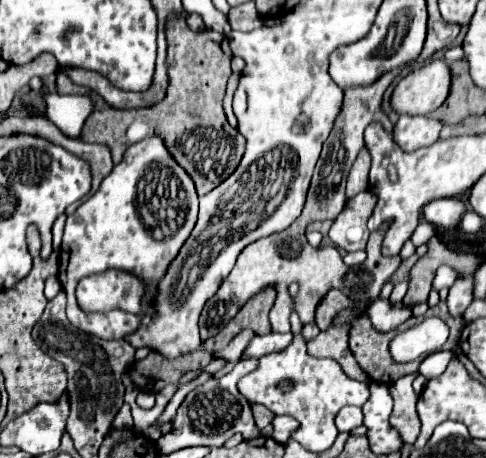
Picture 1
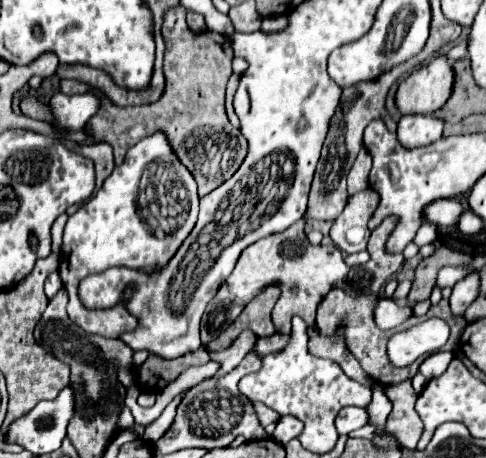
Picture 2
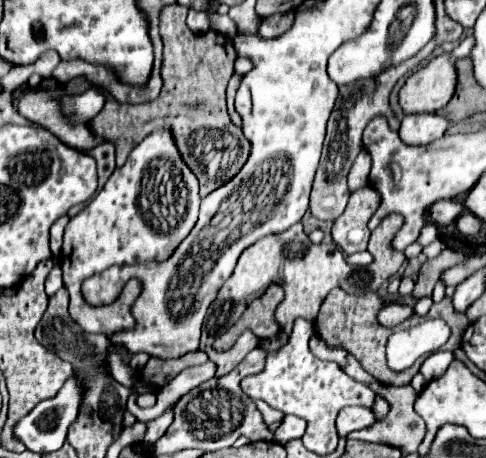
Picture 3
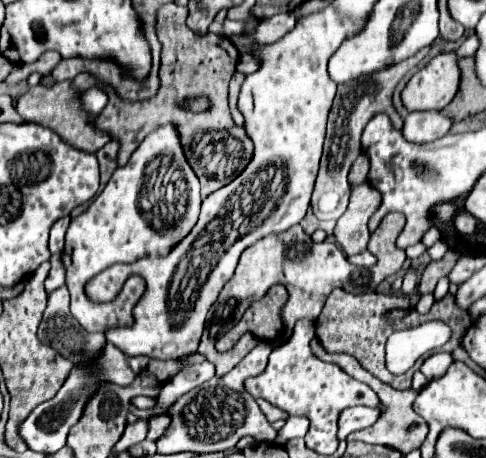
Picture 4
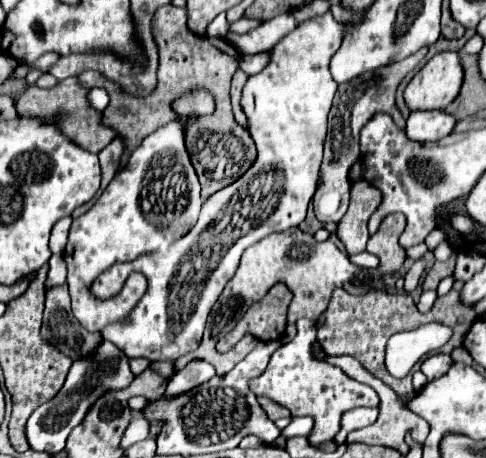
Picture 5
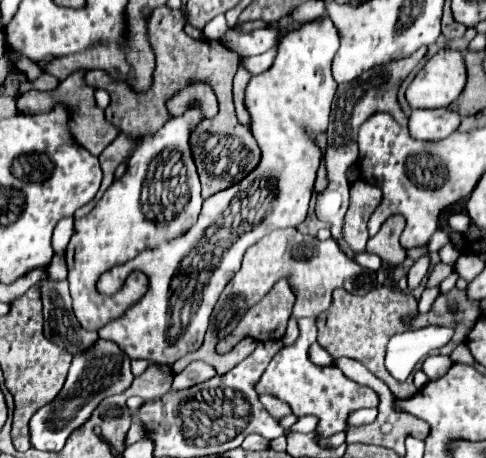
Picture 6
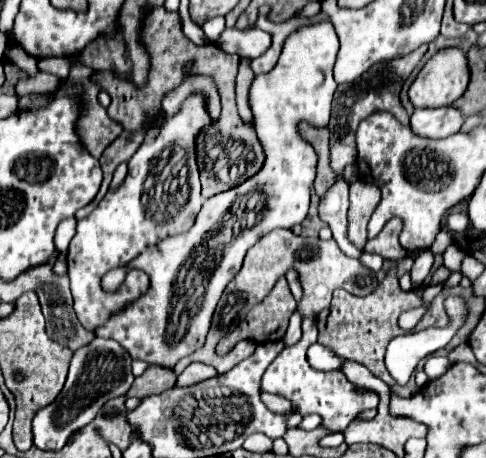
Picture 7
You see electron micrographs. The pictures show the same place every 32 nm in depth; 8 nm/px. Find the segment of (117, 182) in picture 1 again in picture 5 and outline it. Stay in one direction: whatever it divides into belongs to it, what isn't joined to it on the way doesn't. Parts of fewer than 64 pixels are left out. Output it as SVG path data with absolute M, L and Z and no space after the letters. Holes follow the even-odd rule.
M170 122L142 140L142 144L132 152L128 166L116 172L116 176L112 178L108 188L102 192L102 196L96 200L96 204L86 214L76 218L70 226L68 244L64 250L64 262L68 264L68 280L66 282L70 288L70 296L72 296L72 314L86 330L100 332L108 324L128 319L130 311L146 292L146 278L142 274L130 274L124 288L114 298L96 300L90 294L92 280L100 272L110 268L112 264L132 262L146 252L156 252L156 250L160 250L160 246L168 246L168 244L176 242L180 236L186 236L188 230L198 220L200 204L202 204L200 182L198 182L198 176L196 176L192 164L188 162L188 152L184 146L184 126L180 122Z

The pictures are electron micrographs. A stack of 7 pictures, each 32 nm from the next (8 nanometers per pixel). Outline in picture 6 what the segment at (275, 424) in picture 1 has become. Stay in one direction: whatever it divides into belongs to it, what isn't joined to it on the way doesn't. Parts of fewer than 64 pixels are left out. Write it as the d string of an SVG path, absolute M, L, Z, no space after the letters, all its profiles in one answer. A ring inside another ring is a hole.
M302 416L302 418L298 418L296 424L292 424L292 426L286 430L286 434L288 434L288 432L310 434L310 432L314 432L314 428L316 428L316 418L314 418L314 416Z

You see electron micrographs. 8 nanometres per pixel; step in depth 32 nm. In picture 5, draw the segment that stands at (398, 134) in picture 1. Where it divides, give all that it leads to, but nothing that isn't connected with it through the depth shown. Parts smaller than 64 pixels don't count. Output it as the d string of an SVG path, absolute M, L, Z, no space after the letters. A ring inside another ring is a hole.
M442 110L410 112L406 120L406 136L414 142L434 142L452 132L456 118Z

